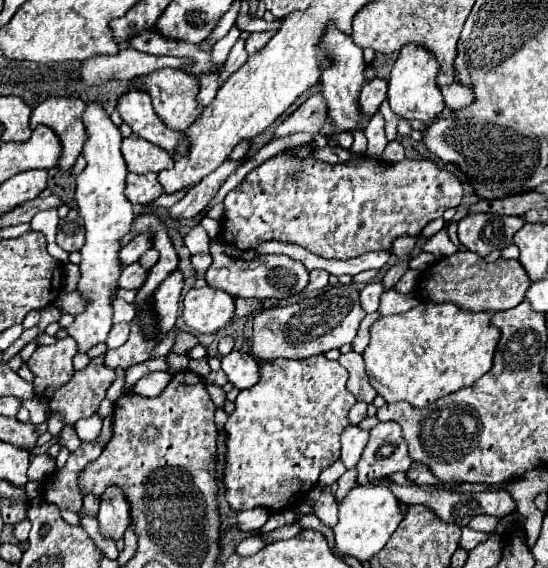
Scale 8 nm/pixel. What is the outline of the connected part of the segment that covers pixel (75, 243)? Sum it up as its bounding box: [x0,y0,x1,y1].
[57,209,85,253]

